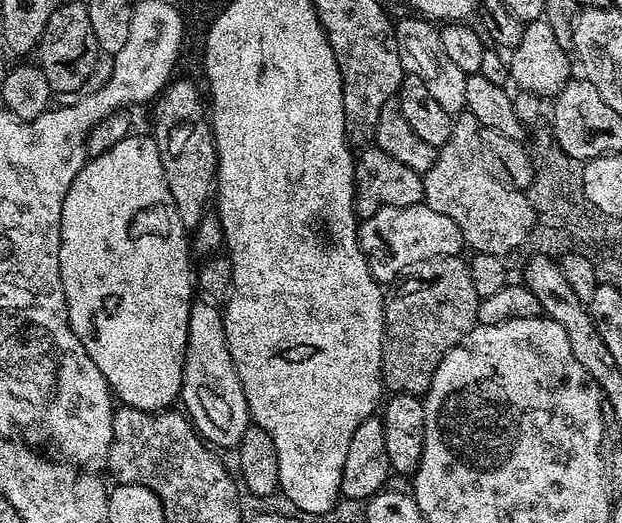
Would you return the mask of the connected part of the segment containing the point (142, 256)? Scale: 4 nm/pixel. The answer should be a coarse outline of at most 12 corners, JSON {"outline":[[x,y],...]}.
{"outline":[[149,134],[60,213],[72,329],[119,404],[181,396],[191,236]]}

